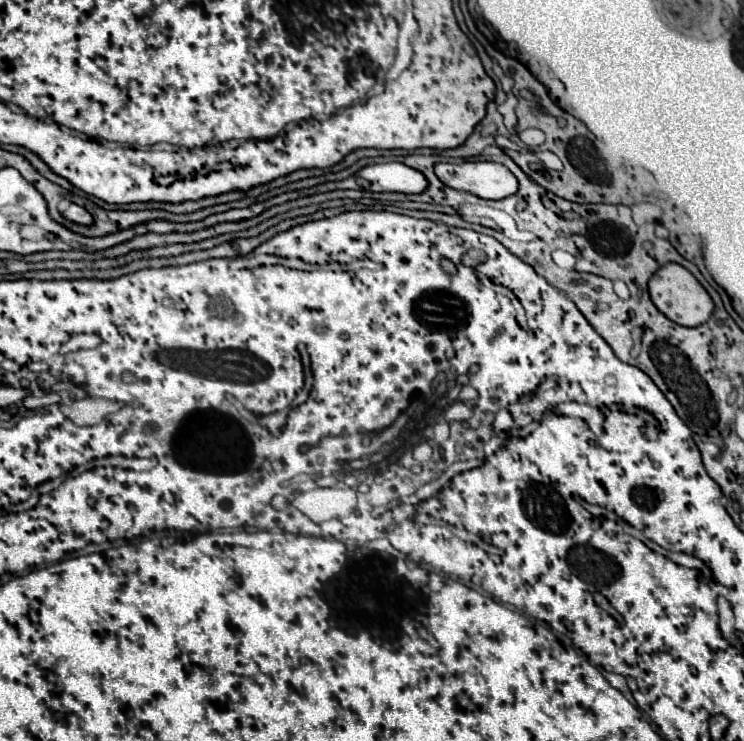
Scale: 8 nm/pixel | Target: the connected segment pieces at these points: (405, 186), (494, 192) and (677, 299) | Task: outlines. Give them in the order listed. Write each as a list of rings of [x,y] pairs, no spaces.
[[[400,162],[370,164],[355,177],[361,189],[371,192],[420,194],[426,188],[424,176]]]
[[[440,162],[434,166],[434,172],[442,184],[486,200],[502,200],[518,190],[518,180],[514,174],[498,162]]]
[[[664,264],[650,280],[648,280],[648,294],[654,302],[654,306],[666,316],[670,318],[674,324],[686,326],[686,328],[694,328],[704,324],[712,312],[714,312],[714,304],[708,296],[708,292],[700,286],[700,282],[680,264]]]

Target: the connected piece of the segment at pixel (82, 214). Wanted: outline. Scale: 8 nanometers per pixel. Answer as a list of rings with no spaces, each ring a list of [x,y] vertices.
[[[71,203],[68,206],[68,210],[64,212],[64,216],[68,220],[72,220],[72,222],[78,222],[78,224],[92,224],[92,216],[82,206],[78,206],[75,203]]]

